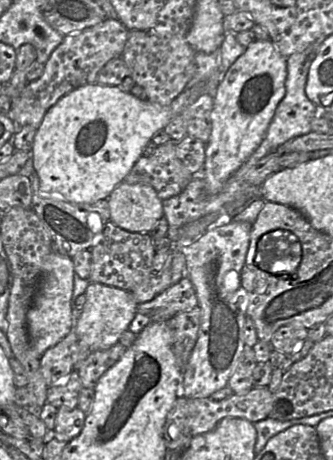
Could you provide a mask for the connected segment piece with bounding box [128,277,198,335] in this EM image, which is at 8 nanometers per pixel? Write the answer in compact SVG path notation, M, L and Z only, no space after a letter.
M184 277L152 300L138 304L128 330L138 335L152 322L169 321L178 313L197 306L198 299L193 284L188 277Z

